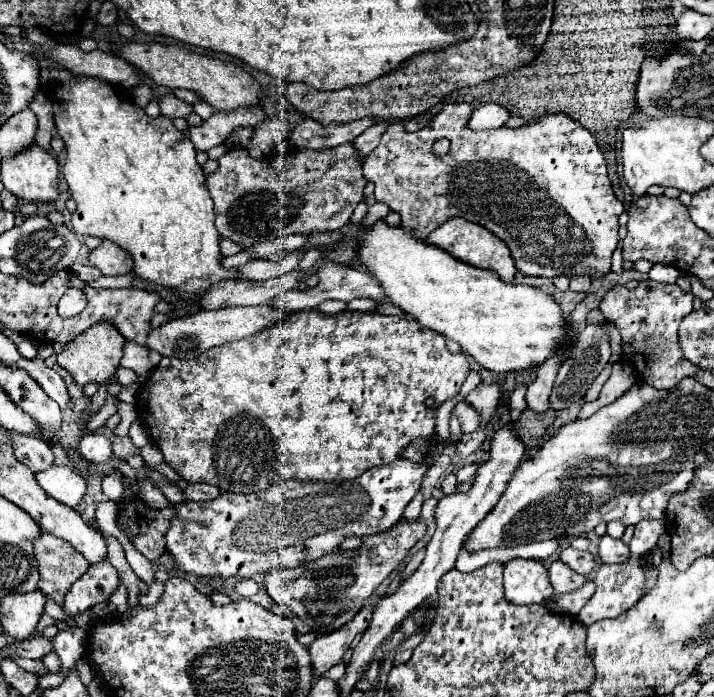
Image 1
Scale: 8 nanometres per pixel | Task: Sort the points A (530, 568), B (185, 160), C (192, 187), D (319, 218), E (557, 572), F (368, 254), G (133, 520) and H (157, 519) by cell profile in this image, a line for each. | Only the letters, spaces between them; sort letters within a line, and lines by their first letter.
A
B C
D
E
F
G H

